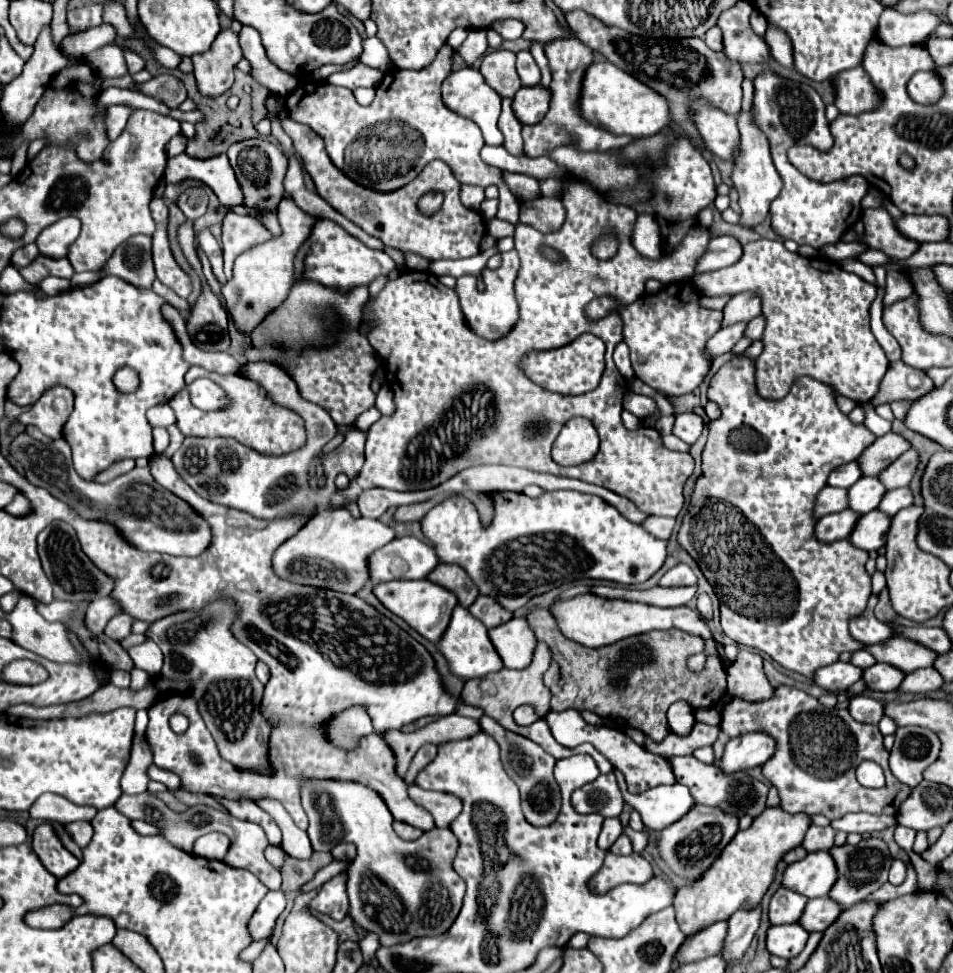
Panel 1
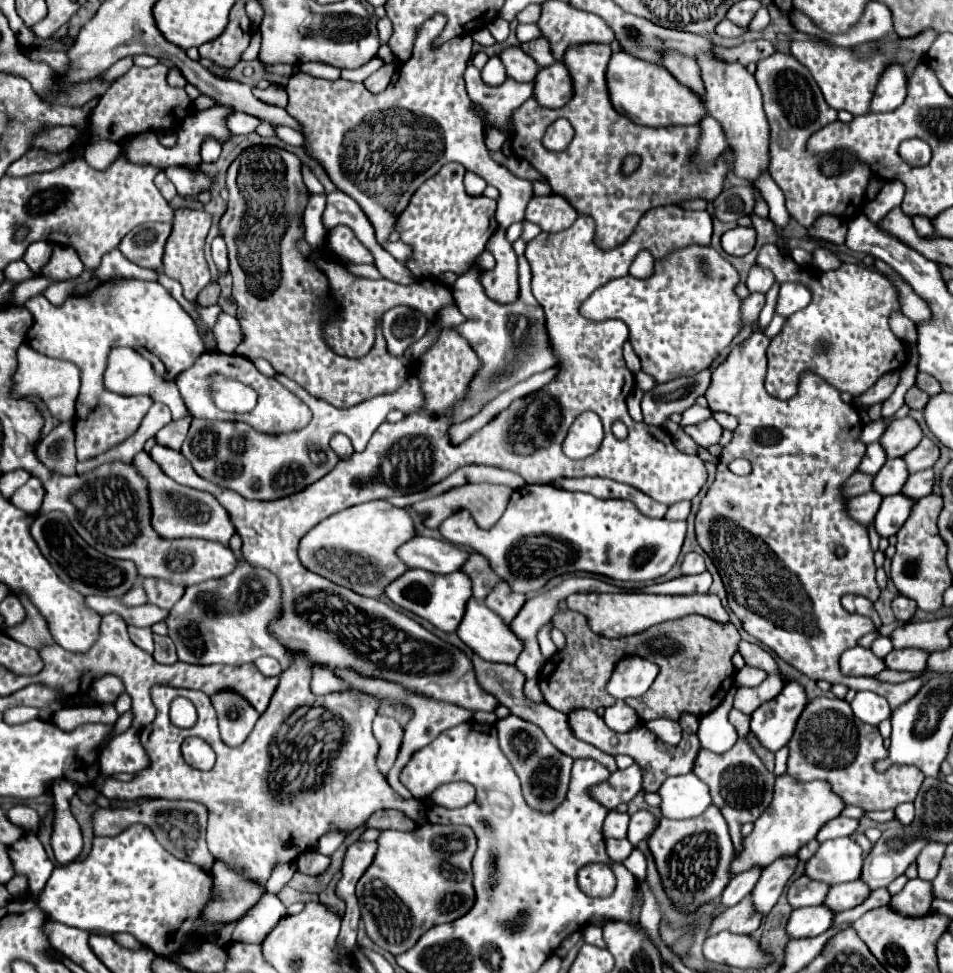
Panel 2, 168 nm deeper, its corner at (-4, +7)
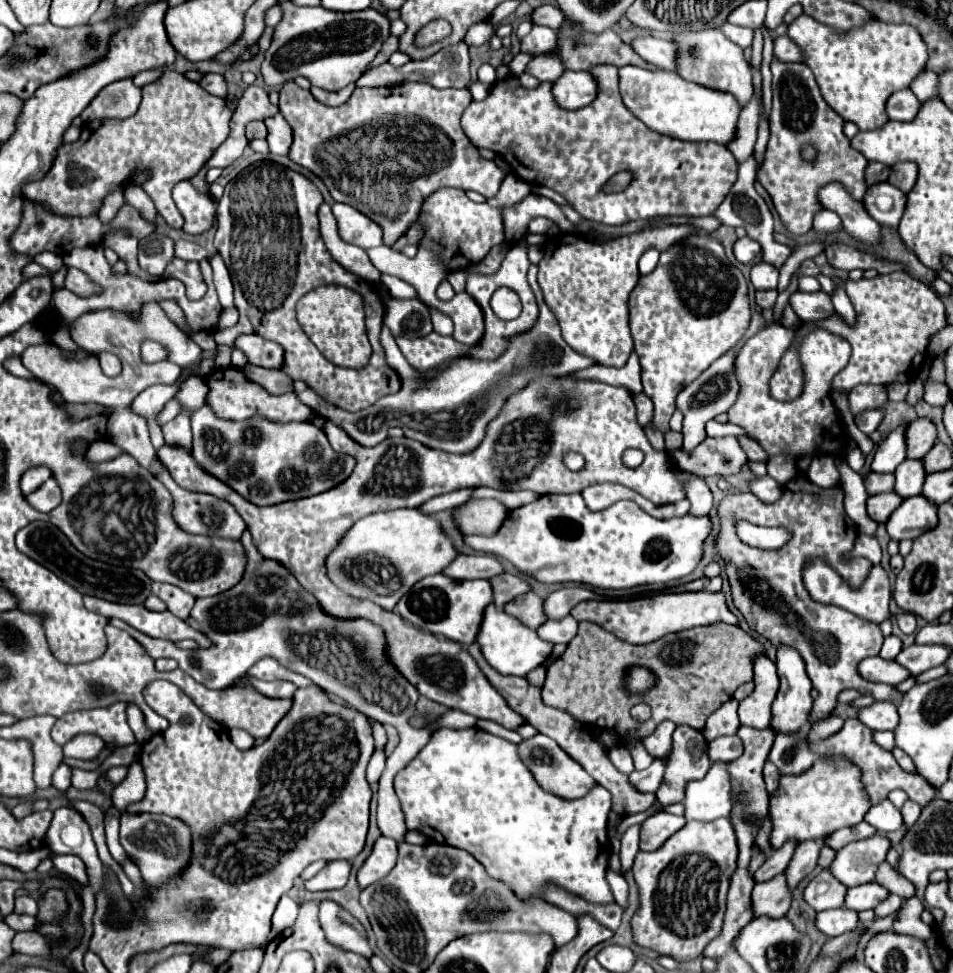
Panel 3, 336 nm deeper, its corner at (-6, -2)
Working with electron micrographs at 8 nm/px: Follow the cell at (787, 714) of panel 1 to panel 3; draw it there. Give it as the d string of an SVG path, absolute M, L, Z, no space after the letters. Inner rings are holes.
M846 719L844 727L836 735L812 745L812 751L820 753L822 757L826 757L826 755L844 755L852 763L856 763L862 769L862 781L864 781L864 787L866 787L872 803L878 803L878 801L886 799L886 795L892 789L904 789L908 793L908 797L912 801L916 801L920 807L926 807L936 795L936 791L932 787L928 787L928 781L922 775L912 775L912 773L906 773L904 769L900 769L894 755L890 751L884 751L882 747L878 747L872 741L872 731L868 731L868 727L864 727L864 723L860 723L858 719Z

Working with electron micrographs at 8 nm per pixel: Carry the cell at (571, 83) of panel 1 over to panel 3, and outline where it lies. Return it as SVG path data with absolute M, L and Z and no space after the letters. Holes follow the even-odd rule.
M596 65L592 75L598 79L598 97L592 105L576 111L566 111L554 101L552 83L540 83L536 89L524 89L516 75L508 75L492 85L490 95L484 101L472 101L468 105L462 115L462 129L476 147L498 153L522 181L558 191L584 219L604 225L624 225L628 221L664 215L712 215L732 189L738 175L738 163L728 147L718 143L680 141L648 129L624 107L618 91L616 67ZM620 171L634 173L630 187L616 195L602 193L602 185Z

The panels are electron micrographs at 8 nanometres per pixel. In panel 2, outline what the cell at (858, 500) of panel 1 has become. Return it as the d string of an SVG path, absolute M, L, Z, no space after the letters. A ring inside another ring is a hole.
M902 458L896 460L888 460L886 466L882 466L882 470L878 470L878 474L874 476L872 488L874 492L878 492L880 496L888 496L888 494L898 494L904 486L908 478L908 470Z

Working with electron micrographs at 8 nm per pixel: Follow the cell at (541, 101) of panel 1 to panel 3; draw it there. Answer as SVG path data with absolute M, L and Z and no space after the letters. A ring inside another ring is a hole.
M566 71L554 81L554 99L564 109L580 109L590 105L598 95L598 83L588 71Z

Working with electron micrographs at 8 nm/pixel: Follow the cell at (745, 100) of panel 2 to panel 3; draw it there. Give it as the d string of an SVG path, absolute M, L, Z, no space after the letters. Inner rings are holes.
M704 29L704 31L682 31L674 35L674 45L678 47L676 71L686 81L694 81L704 87L714 87L718 91L730 91L738 99L740 107L744 107L754 93L750 65L744 59L742 49L724 37L720 29Z

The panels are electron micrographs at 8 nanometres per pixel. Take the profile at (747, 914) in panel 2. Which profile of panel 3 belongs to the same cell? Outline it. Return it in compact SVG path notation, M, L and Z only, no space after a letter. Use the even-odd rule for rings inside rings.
M784 873L772 877L770 881L756 883L752 891L754 915L782 917L788 913L792 903L792 891L788 891L788 883L784 883Z

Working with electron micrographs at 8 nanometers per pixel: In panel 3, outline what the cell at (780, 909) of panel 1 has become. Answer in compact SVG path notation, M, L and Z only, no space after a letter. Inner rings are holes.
M824 869L810 881L810 885L804 891L804 899L816 911L824 911L824 909L842 907L846 891L848 887L844 887L828 869Z

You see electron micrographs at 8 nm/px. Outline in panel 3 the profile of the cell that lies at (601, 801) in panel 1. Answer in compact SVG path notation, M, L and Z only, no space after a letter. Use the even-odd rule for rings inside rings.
M658 757L654 759L654 763L644 769L644 771L634 771L630 775L630 783L638 789L638 791L648 791L648 793L654 793L658 789L658 785L662 783L662 777L664 777L664 769L666 769L666 757Z

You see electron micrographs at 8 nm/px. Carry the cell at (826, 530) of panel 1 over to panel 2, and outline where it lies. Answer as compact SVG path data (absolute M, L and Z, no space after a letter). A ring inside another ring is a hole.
M866 492L866 494L860 494L858 498L850 498L846 508L848 508L850 518L854 518L854 522L868 526L880 508L880 502L882 502L880 494Z

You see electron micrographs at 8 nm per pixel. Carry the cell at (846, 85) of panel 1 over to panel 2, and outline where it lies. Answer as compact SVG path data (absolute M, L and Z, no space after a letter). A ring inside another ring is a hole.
M888 64L870 100L870 112L890 112L906 98L906 74L900 64Z

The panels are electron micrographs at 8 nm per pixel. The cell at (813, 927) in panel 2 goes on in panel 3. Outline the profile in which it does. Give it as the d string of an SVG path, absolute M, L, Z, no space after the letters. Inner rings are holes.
M846 907L820 911L816 915L816 927L828 937L838 937L846 931L852 931L856 925L858 925L858 911L850 911Z

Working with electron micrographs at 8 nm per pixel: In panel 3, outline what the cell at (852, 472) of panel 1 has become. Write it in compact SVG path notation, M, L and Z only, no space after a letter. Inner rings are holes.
M900 425L878 445L878 451L874 455L872 471L878 473L892 473L896 467L906 459L906 427Z

